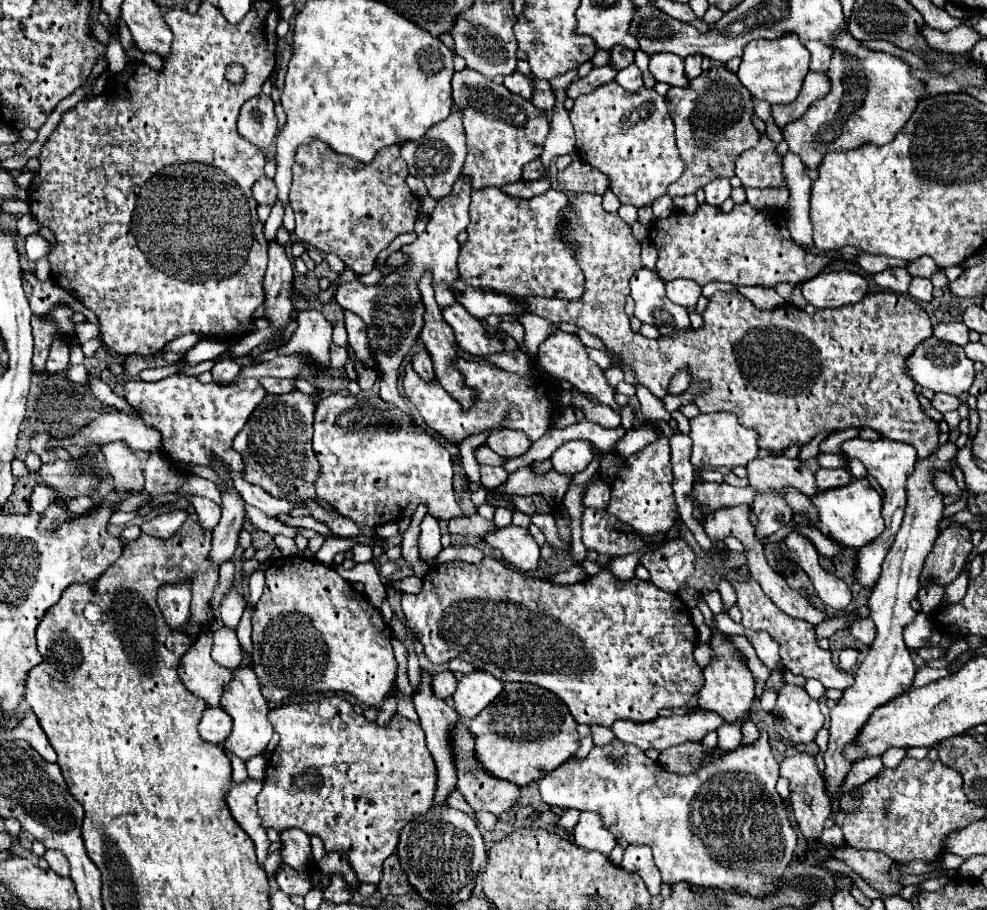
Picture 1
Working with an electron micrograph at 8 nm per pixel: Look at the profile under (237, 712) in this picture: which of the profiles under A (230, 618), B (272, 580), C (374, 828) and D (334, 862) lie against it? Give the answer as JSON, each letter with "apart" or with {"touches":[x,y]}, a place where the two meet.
{"A":"apart","B":{"touches":[259,683]},"C":{"touches":[269,721]},"D":"apart"}

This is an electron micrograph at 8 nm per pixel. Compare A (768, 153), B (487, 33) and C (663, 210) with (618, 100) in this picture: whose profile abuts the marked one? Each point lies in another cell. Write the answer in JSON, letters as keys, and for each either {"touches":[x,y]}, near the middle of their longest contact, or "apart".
{"A":"apart","B":"apart","C":{"touches":[657,198]}}

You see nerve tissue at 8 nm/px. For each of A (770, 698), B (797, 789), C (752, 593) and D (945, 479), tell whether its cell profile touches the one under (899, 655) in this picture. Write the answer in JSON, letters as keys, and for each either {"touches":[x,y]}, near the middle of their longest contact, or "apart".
{"A":"apart","B":{"touches":[825,787]},"C":{"touches":[852,683]},"D":{"touches":[934,479]}}

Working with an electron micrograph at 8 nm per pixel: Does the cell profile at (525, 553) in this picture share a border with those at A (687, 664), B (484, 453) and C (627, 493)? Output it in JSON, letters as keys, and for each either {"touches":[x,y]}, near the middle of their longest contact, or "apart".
{"A":{"touches":[513,567]},"B":"apart","C":"apart"}

